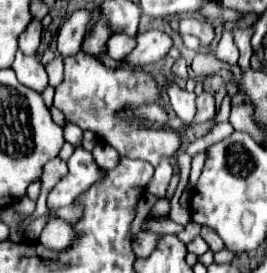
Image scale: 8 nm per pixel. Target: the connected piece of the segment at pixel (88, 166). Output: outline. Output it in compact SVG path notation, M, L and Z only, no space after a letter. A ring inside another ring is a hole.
M68 122L64 128L64 138L66 142L74 144L74 154L68 160L70 172L48 194L48 210L58 210L72 204L92 184L104 178L104 170L96 164L94 156L82 148L82 130Z

